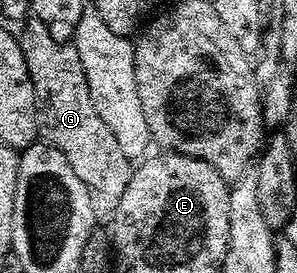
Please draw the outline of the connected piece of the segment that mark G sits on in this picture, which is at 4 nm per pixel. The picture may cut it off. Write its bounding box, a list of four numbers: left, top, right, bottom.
[18,17,134,220]

